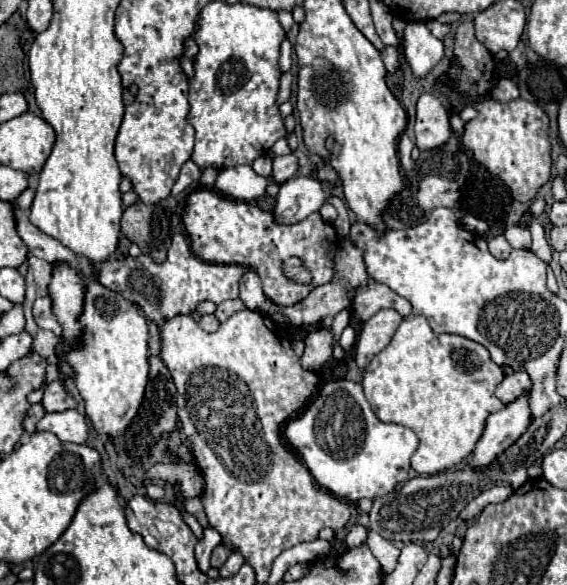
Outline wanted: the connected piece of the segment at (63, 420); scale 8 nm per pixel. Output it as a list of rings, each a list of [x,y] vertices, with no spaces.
[[[77,410],[47,414],[47,416],[43,416],[43,420],[39,420],[37,430],[53,432],[59,440],[77,442],[77,444],[85,444],[89,440],[89,432],[91,432],[87,428],[87,418],[83,414],[79,414]]]

